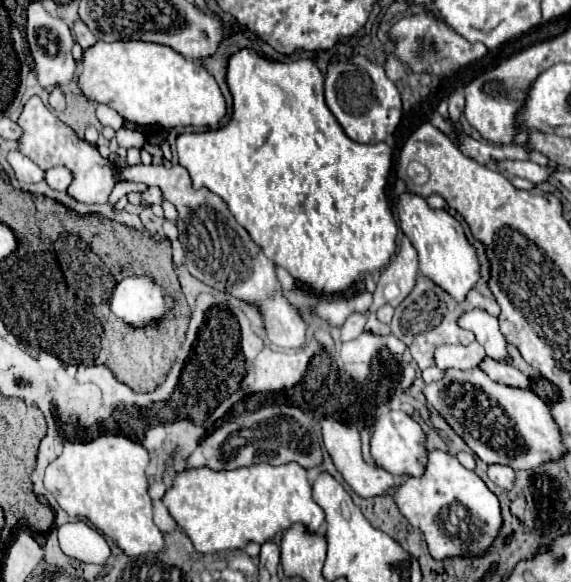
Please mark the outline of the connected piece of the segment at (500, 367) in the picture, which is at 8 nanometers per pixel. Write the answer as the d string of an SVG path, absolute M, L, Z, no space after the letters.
M484 356L478 366L480 366L480 370L484 370L494 382L508 384L508 386L518 386L518 388L530 388L530 382L532 382L530 376L526 376L524 372L512 368L510 364L500 364L498 360L488 360L488 356Z

